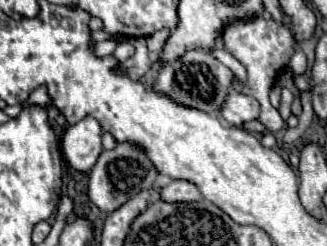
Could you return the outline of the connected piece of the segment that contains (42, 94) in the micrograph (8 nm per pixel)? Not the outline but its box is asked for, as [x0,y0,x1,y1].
[27,86,51,106]

